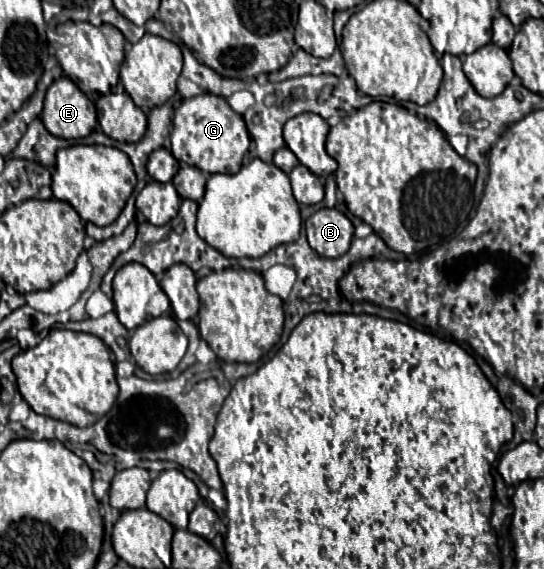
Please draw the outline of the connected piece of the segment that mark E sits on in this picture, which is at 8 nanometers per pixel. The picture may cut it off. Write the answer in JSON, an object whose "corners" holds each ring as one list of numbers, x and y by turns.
{"corners":[[61,76,45,94,41,120,57,138,85,138,97,126,97,110,73,80]]}

